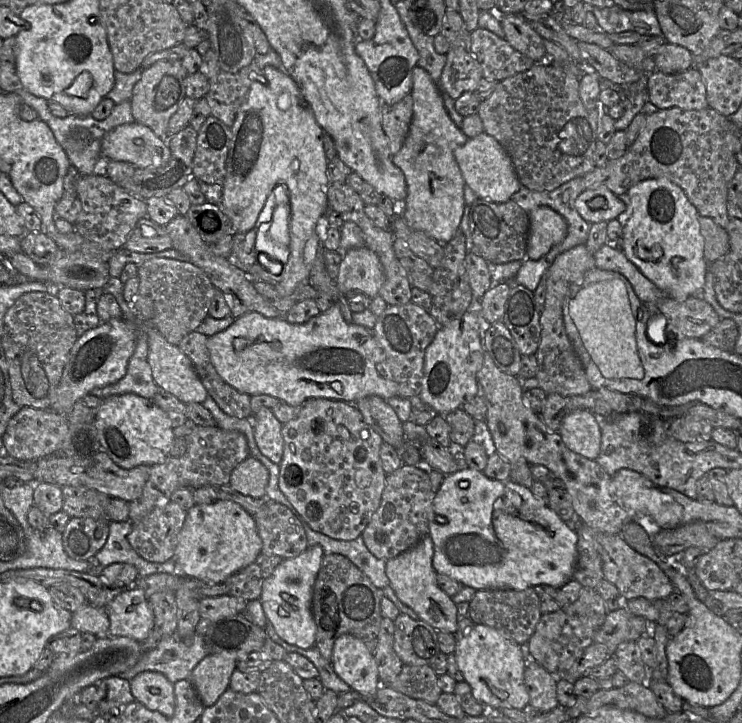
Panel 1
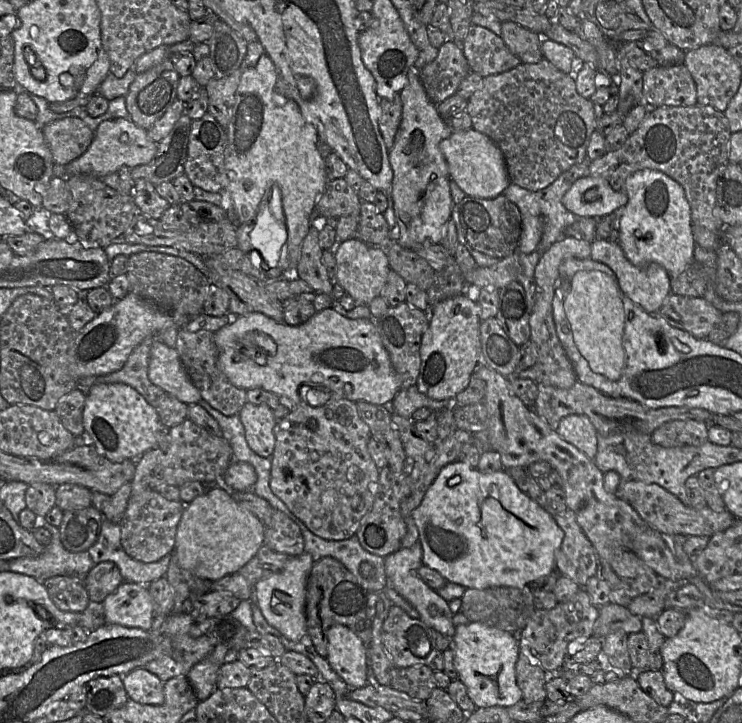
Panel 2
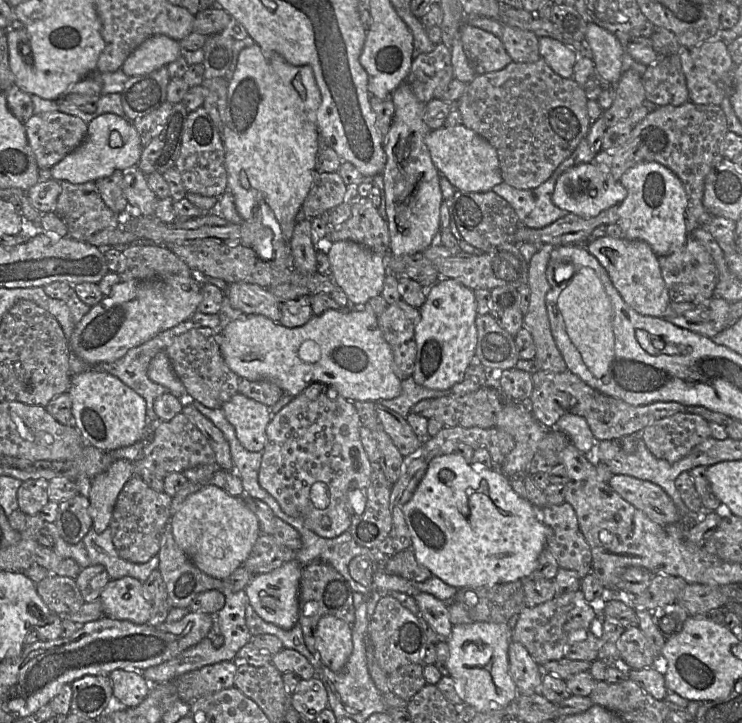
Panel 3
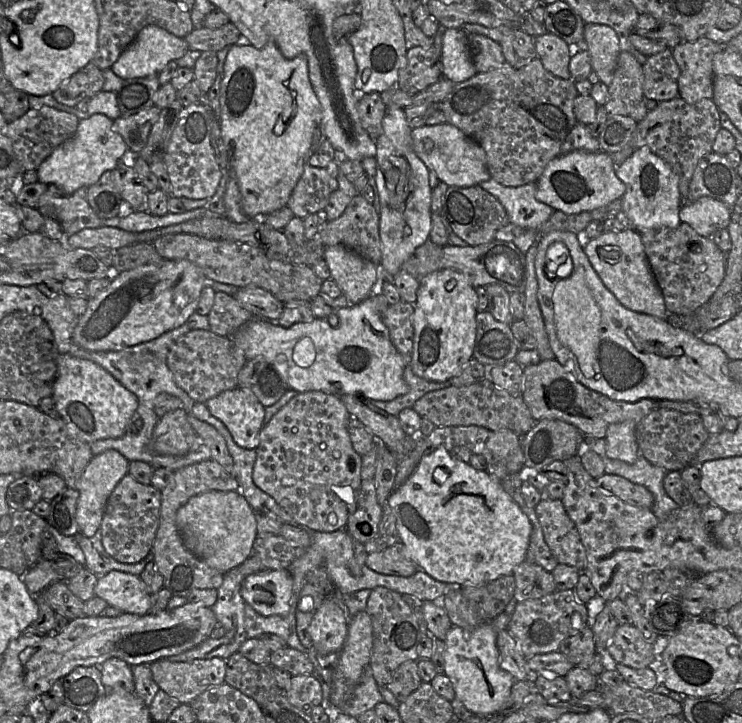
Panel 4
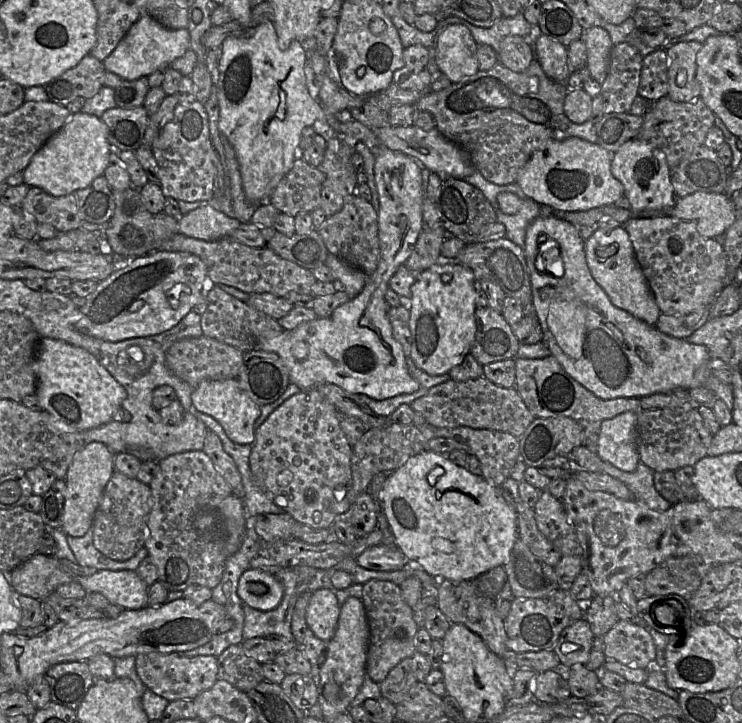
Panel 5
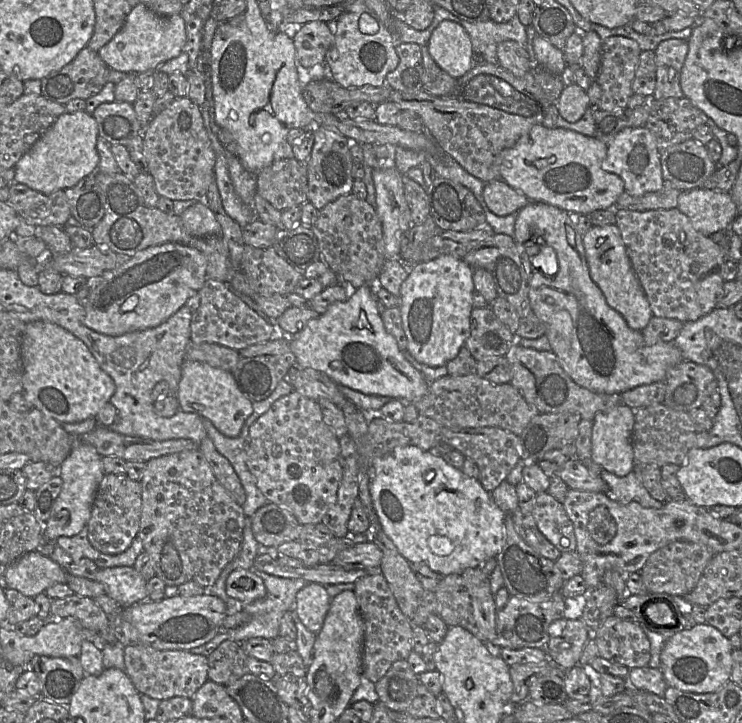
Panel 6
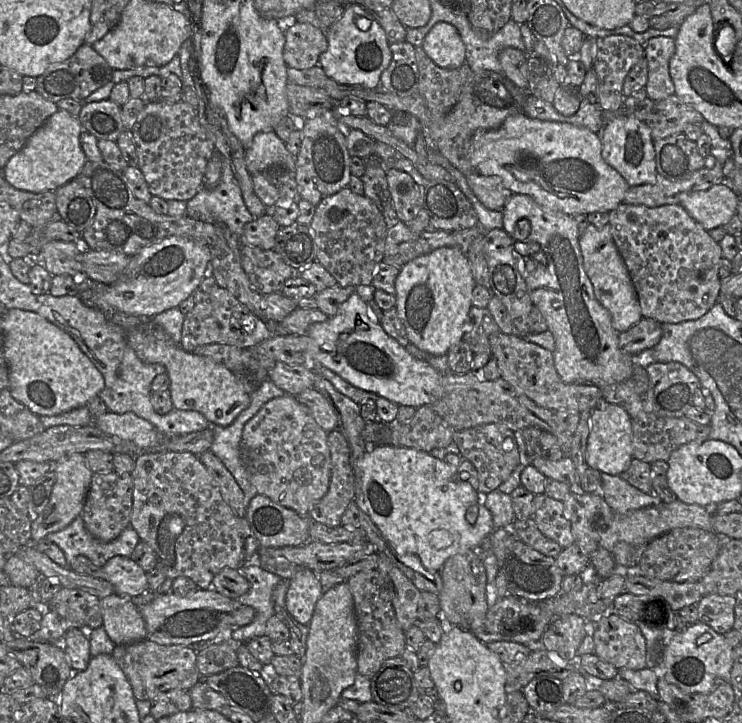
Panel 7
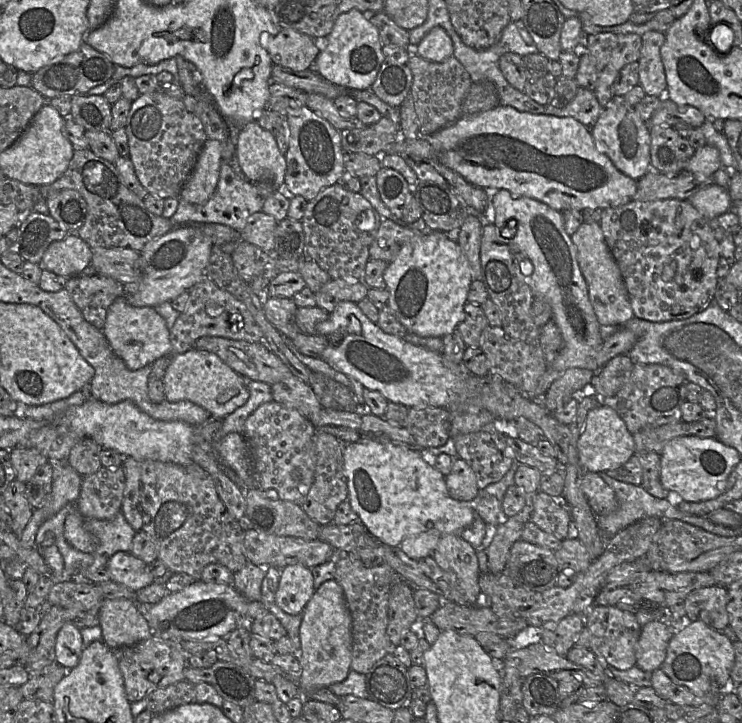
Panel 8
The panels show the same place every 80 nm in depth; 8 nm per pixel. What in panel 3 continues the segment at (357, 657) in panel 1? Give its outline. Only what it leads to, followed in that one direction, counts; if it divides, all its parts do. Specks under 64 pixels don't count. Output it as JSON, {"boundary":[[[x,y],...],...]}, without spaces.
{"boundary":[[[334,616],[322,617],[315,632],[318,657],[334,672],[342,672],[352,652],[352,627]]]}

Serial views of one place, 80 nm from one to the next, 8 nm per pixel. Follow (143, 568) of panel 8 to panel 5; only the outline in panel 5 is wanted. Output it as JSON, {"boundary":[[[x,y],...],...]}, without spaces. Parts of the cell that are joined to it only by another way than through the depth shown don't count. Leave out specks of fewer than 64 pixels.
{"boundary":[[[100,570],[91,577],[76,577],[88,593],[100,593],[112,605],[127,610],[148,606],[148,586],[132,570]]]}

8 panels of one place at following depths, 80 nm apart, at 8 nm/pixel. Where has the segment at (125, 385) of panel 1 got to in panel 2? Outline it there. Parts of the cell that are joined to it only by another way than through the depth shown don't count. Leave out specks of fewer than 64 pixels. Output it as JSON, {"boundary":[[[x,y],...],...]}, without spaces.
{"boundary":[[[151,336],[143,340],[130,354],[125,365],[118,371],[102,376],[78,379],[78,388],[86,393],[96,384],[127,384],[139,392],[156,409],[159,399],[166,394],[163,389],[153,384],[148,377],[151,349],[157,340],[156,336]]]}

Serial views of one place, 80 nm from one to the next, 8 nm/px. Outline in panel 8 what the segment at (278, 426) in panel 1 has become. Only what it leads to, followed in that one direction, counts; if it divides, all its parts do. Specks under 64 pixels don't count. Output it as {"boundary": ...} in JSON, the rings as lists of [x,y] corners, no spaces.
{"boundary":[[[195,347],[176,354],[171,359],[162,381],[167,401],[193,402],[204,408],[211,416],[221,420],[243,406],[249,398],[247,379],[225,364],[216,354]]]}

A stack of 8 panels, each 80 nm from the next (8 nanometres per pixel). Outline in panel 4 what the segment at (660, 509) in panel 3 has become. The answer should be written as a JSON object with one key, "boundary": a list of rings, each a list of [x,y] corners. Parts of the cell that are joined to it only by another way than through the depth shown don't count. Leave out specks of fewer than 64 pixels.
{"boundary":[[[604,474],[595,480],[604,491],[632,506],[645,509],[651,509],[653,506],[654,497],[644,486],[634,484],[623,477],[613,474]]]}

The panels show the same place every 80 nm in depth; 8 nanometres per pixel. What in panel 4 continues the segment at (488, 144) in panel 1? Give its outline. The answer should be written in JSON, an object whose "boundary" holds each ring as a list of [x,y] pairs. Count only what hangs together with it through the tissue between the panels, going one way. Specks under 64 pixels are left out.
{"boundary":[[[448,123],[413,128],[411,131],[412,148],[430,171],[434,171],[441,182],[448,186],[471,187],[491,179],[487,169],[485,150],[467,137],[459,128]]]}

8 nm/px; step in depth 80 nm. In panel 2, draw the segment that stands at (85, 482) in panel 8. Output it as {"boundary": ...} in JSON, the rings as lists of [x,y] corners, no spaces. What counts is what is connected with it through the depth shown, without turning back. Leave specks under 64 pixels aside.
{"boundary":[[[146,490],[129,498],[125,513],[120,521],[121,544],[133,559],[153,563],[174,553],[176,533],[185,504],[162,497],[158,492]]]}

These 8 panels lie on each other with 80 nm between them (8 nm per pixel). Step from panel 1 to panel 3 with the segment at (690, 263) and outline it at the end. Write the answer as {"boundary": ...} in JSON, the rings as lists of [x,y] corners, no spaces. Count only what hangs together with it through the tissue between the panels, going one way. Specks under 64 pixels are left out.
{"boundary":[[[642,162],[625,172],[622,175],[620,182],[627,190],[627,196],[625,200],[619,205],[618,209],[617,224],[621,227],[623,238],[627,240],[642,240],[647,242],[657,256],[671,254],[685,245],[688,240],[688,223],[686,220],[687,197],[681,180],[672,170],[658,162]]]}

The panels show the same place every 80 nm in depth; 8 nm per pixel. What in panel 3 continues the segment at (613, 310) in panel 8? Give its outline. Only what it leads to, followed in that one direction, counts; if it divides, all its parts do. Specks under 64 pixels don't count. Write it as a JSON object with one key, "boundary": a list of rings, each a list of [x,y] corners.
{"boundary":[[[606,235],[590,239],[584,246],[607,271],[613,286],[631,308],[642,315],[663,317],[670,298],[661,274],[658,256],[647,242]]]}

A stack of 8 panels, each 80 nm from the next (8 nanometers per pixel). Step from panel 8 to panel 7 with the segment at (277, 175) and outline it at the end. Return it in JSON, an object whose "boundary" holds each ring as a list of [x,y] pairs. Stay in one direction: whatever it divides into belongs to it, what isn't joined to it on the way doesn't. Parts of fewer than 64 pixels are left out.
{"boundary":[[[274,131],[259,132],[253,137],[245,149],[245,161],[251,175],[271,169],[295,169],[295,157]]]}

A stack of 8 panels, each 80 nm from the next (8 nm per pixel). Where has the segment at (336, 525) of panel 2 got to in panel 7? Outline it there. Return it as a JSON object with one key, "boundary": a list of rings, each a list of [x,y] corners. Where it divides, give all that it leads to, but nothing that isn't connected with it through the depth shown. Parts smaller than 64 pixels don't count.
{"boundary":[[[284,394],[266,402],[243,429],[242,461],[247,469],[249,481],[259,494],[302,517],[309,518],[311,509],[327,494],[330,485],[332,464],[327,435],[328,433],[316,423],[310,409],[295,396]]]}

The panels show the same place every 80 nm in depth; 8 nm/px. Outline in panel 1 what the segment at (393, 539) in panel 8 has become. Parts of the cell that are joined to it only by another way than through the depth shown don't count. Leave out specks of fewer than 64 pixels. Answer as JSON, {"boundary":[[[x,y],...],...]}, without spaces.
{"boundary":[[[466,466],[457,472],[446,475],[433,501],[435,519],[429,528],[429,537],[433,541],[434,555],[433,567],[438,574],[447,575],[465,586],[476,590],[488,588],[510,588],[514,590],[526,590],[537,585],[549,585],[560,588],[573,579],[573,573],[577,561],[577,533],[569,527],[542,499],[538,499],[529,488],[514,482],[512,479],[493,480],[483,472],[473,470]]]}

